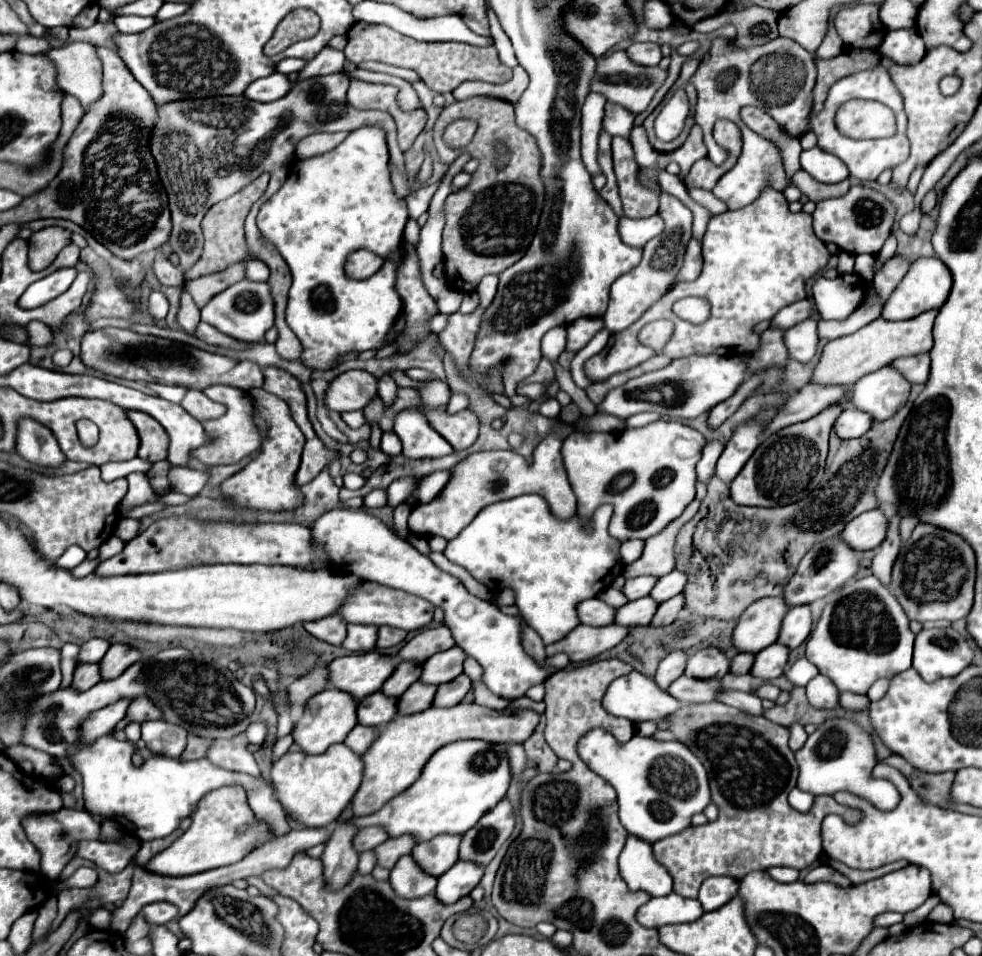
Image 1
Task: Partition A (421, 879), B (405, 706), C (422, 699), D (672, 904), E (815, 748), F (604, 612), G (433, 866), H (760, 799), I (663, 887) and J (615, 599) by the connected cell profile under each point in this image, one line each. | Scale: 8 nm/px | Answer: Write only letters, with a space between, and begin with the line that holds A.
A
B C
D
E
F
G
H
I
J

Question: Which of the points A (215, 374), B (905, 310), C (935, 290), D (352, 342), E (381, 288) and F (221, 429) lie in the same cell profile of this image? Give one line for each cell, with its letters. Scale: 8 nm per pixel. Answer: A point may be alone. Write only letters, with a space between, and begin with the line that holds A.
A
B C
D E
F

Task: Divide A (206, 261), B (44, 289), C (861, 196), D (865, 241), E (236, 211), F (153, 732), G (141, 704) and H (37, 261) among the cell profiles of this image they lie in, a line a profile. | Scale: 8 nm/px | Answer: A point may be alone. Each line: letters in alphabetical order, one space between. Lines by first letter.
A E
B
C D
F
G
H

